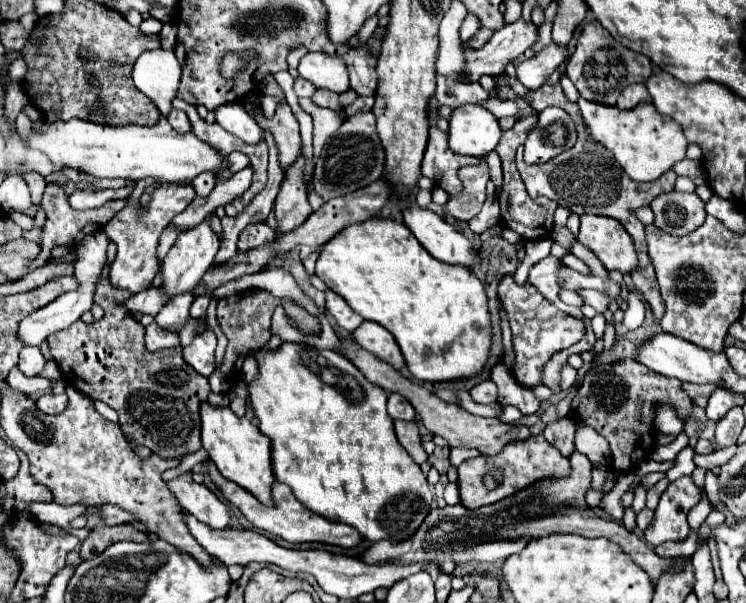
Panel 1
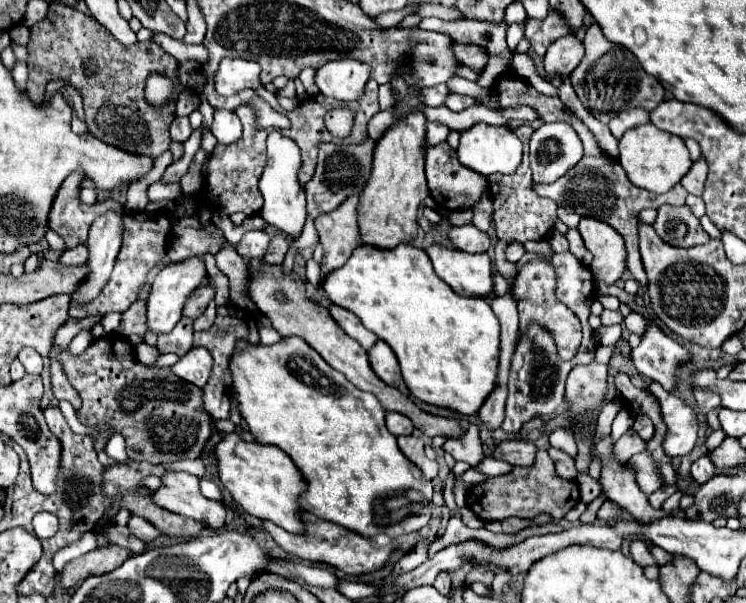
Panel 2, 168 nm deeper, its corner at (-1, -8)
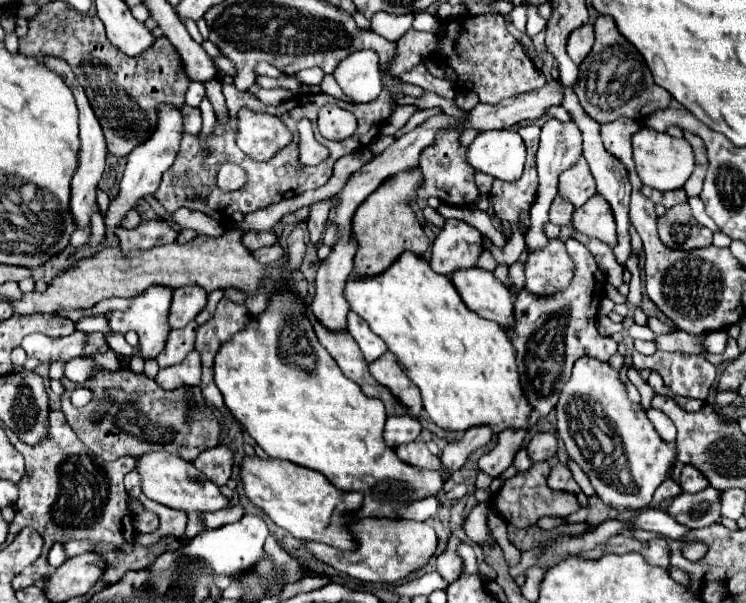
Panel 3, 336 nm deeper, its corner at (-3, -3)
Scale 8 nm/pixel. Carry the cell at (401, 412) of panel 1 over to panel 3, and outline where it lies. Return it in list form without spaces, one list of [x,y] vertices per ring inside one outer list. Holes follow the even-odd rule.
[[[388,416],[386,428],[384,428],[384,440],[388,446],[396,448],[398,444],[414,442],[420,430],[422,430],[420,422],[410,416]]]

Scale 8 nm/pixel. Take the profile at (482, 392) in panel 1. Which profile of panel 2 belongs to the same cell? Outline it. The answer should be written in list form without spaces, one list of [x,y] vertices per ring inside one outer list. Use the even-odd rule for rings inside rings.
[[[472,423],[470,429],[462,437],[448,439],[442,449],[446,453],[450,453],[456,461],[464,461],[470,467],[476,467],[484,459],[482,445],[480,445],[480,437],[478,437],[478,429],[480,429],[478,423]]]

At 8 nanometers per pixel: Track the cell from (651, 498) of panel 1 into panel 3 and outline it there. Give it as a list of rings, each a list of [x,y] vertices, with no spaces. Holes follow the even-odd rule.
[[[668,478],[668,480],[664,480],[658,488],[656,488],[656,492],[654,492],[654,502],[662,502],[662,500],[668,500],[668,498],[674,498],[674,496],[678,496],[682,492],[682,488],[672,480],[672,478]]]

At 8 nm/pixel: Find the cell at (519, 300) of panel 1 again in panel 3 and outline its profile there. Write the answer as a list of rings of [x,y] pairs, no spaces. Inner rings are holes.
[[[550,240],[542,250],[528,252],[526,260],[526,290],[534,296],[554,296],[570,286],[574,264],[562,240]]]

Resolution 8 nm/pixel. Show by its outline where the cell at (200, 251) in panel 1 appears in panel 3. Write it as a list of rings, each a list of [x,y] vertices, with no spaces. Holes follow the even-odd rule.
[[[150,286],[142,294],[138,294],[130,308],[126,312],[112,312],[110,314],[110,328],[116,334],[126,334],[128,330],[134,330],[140,338],[140,348],[142,348],[142,358],[156,358],[158,352],[166,344],[166,336],[170,334],[170,324],[168,324],[168,314],[170,314],[170,304],[172,304],[172,294],[174,290],[168,286]]]

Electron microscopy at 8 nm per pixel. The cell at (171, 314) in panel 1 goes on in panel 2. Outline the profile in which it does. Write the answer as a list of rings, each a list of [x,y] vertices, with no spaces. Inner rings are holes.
[[[182,317],[170,333],[158,337],[158,353],[176,353],[178,357],[186,355],[192,349],[192,333],[192,319]]]

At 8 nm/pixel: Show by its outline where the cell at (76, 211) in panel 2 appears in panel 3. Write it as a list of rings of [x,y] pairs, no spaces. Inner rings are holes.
[[[46,58],[46,68],[50,68],[52,72],[56,72],[58,76],[62,76],[62,80],[70,86],[74,98],[76,98],[76,104],[78,104],[78,110],[80,110],[80,152],[78,152],[78,168],[72,176],[72,194],[70,194],[70,212],[72,212],[72,218],[74,218],[74,224],[76,228],[84,228],[88,226],[90,222],[90,216],[94,212],[100,212],[98,204],[96,204],[96,188],[98,188],[98,180],[104,172],[104,160],[106,160],[106,142],[104,142],[104,134],[102,134],[102,128],[90,108],[90,102],[84,94],[84,88],[78,84],[74,72],[70,70],[68,62],[60,60],[60,58]]]

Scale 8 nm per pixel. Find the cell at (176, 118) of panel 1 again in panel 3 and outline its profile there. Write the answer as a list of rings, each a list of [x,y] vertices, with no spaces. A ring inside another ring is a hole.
[[[182,106],[182,120],[184,120],[184,130],[188,134],[198,134],[202,128],[202,118],[200,110],[192,106]]]

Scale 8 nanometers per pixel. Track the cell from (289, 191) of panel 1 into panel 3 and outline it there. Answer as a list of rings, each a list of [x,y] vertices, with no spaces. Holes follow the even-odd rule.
[[[278,242],[272,244],[272,246],[268,246],[268,248],[260,248],[260,250],[252,252],[252,254],[262,264],[272,264],[272,262],[278,262],[278,260],[284,258],[284,250],[282,250],[282,246]]]

